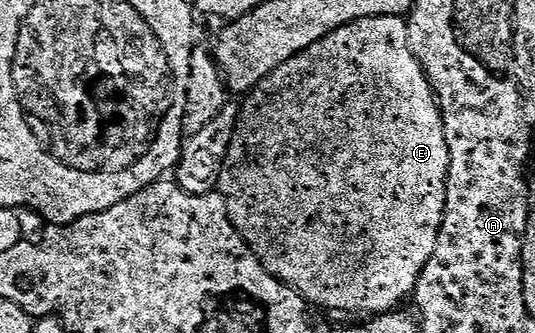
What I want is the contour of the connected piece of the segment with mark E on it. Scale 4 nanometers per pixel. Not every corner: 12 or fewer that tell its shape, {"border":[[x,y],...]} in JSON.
{"border":[[402,16],[273,70],[217,181],[308,305],[414,293],[444,216]]}

